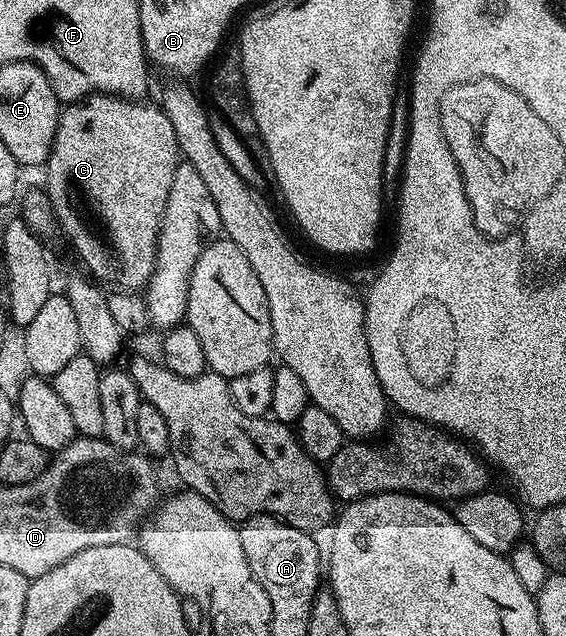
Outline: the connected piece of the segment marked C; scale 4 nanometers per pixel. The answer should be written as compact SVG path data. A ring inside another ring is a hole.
M95 93L87 95L85 99L75 99L67 102L61 108L56 137L50 150L50 158L44 164L44 172L46 171L44 190L50 196L50 203L54 207L57 226L62 226L62 231L70 238L70 243L74 246L75 253L86 262L87 269L85 268L85 270L99 284L107 285L106 283L111 283L114 289L121 289L126 293L141 292L146 284L150 282L150 274L154 272L158 253L158 228L162 226L162 214L168 205L168 193L172 189L172 177L176 173L180 162L176 129L172 129L172 121L168 121L168 117L162 112L161 106L154 104L153 107L152 104L146 102L131 101L121 95L109 93Z

